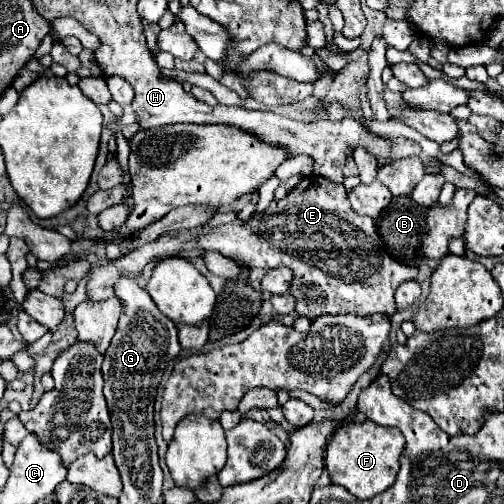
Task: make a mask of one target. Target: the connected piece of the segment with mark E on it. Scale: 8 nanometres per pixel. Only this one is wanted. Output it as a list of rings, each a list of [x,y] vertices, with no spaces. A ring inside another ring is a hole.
[[[307,176],[301,178],[301,182],[283,198],[283,200],[273,200],[271,206],[255,216],[251,216],[247,222],[233,220],[223,226],[197,226],[193,230],[177,230],[169,232],[167,236],[159,236],[155,242],[141,246],[137,250],[131,250],[119,260],[113,260],[103,266],[95,266],[91,270],[91,276],[87,280],[87,298],[89,300],[107,300],[113,296],[113,280],[117,276],[137,276],[147,262],[161,254],[171,254],[181,248],[189,250],[215,250],[223,254],[225,258],[231,258],[243,266],[267,266],[267,268],[277,268],[277,266],[287,266],[293,270],[293,288],[289,290],[297,298],[297,312],[299,316],[305,316],[309,320],[315,320],[321,314],[357,314],[357,316],[371,316],[371,314],[385,314],[393,316],[395,312],[395,300],[393,294],[397,286],[405,280],[413,280],[417,276],[417,268],[399,264],[393,260],[387,252],[385,246],[377,234],[375,222],[369,216],[359,216],[353,212],[347,192],[343,184],[325,180],[321,176]]]

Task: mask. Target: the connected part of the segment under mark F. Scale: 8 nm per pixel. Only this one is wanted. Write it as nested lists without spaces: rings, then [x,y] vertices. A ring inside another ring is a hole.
[[[371,420],[363,424],[351,422],[341,426],[329,440],[327,452],[325,452],[325,468],[329,472],[331,484],[343,486],[349,494],[361,500],[367,500],[385,492],[389,486],[395,484],[403,446],[405,446],[405,440],[399,428],[379,426],[379,424],[373,424]]]

